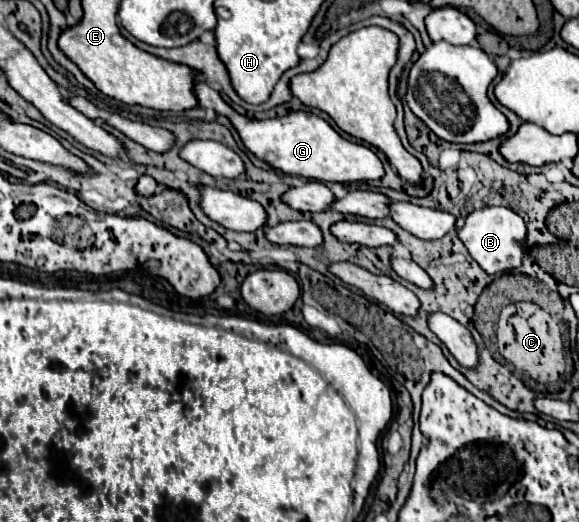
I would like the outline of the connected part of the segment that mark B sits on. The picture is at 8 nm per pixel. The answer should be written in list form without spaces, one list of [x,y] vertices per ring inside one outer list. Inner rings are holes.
[[[484,207],[480,211],[474,211],[468,215],[466,225],[458,231],[458,237],[468,247],[468,253],[472,259],[488,273],[488,275],[500,275],[514,271],[522,265],[524,257],[524,241],[526,241],[526,223],[524,219],[514,213],[508,207]]]

